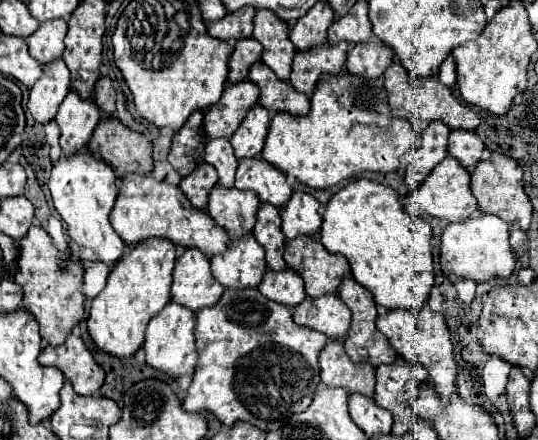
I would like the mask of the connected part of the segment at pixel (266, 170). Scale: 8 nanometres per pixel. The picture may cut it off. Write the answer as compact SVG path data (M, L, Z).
M240 159L236 171L236 187L252 189L258 193L260 201L268 201L282 207L290 199L290 185L286 183L284 171L276 171L266 159Z

